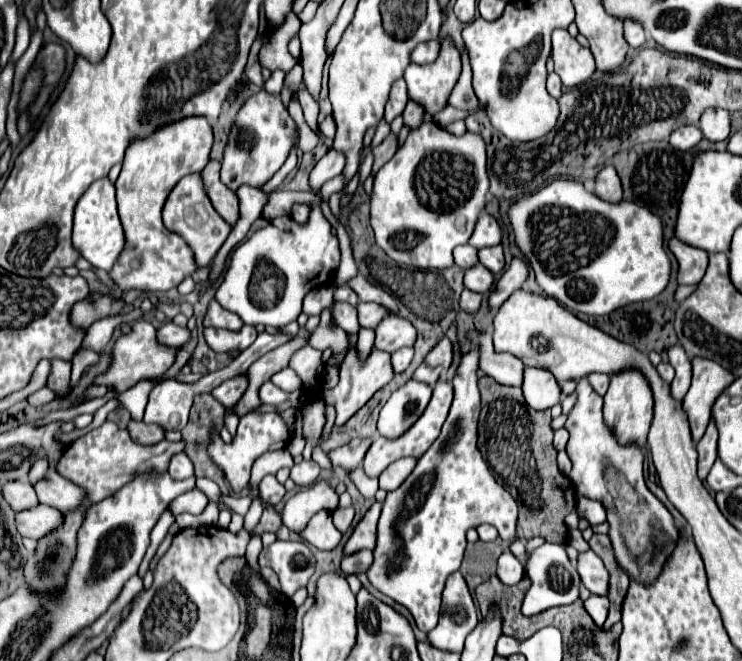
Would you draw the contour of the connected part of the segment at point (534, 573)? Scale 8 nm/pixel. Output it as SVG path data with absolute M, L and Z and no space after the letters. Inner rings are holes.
M545 543L537 549L533 549L527 555L527 563L525 563L525 571L527 577L531 579L531 587L525 593L523 599L523 615L539 615L551 607L559 607L559 605L571 605L577 597L579 597L579 575L575 565L569 561L563 545L555 545L555 543Z

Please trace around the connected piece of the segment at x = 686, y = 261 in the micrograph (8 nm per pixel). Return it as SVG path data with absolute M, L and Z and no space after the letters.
M675 237L669 239L669 249L677 259L677 283L679 285L695 285L703 279L703 269L707 269L707 251L689 247Z

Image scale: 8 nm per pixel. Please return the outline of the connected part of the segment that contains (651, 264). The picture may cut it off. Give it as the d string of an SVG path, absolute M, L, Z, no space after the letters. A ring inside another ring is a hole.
M555 179L537 193L515 199L509 205L507 215L515 245L519 247L529 269L535 273L537 283L545 295L555 297L573 313L609 315L629 303L653 299L669 283L671 263L663 247L661 219L641 205L635 205L631 201L607 203L597 195L585 191L585 187L575 179ZM571 265L581 267L571 271Z

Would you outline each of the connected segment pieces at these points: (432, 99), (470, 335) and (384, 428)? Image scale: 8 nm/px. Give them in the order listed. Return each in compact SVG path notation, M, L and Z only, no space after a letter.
M439 37L441 49L435 63L429 65L407 65L403 79L407 81L409 97L421 101L427 113L435 113L447 105L449 93L453 91L461 75L461 57L451 37Z
M467 331L467 339L479 349L479 369L499 381L501 385L521 387L523 363L511 353L497 353L491 343L491 335L485 331Z
M413 379L407 381L389 397L385 407L381 409L377 431L387 439L403 435L403 431L407 431L407 427L411 427L415 419L421 417L431 399L431 391L433 389L427 383L419 383Z

